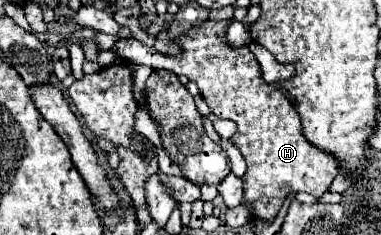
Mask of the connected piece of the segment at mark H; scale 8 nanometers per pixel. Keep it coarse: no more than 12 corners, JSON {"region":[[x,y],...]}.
{"region":[[207,19],[163,55],[113,51],[197,83],[247,161],[243,203],[273,219],[287,193],[321,197],[337,159],[311,145],[231,21]]}

